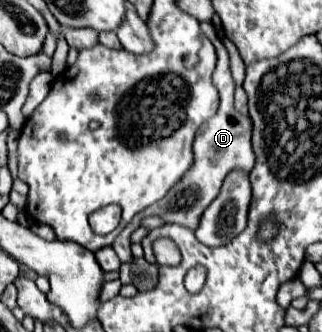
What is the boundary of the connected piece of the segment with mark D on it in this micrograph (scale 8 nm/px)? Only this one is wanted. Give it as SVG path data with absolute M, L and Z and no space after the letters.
M202 21L200 29L212 41L212 45L216 47L218 63L216 63L216 69L214 69L214 85L220 91L220 109L210 121L206 121L198 129L198 133L194 137L194 165L192 165L190 171L186 171L186 177L182 177L182 181L178 181L178 185L174 185L174 189L170 189L170 193L166 193L166 197L162 197L162 201L158 201L158 203L146 207L142 213L134 215L130 225L126 225L126 229L122 229L120 235L116 237L112 247L118 253L120 261L130 261L132 259L130 235L132 235L132 231L136 231L140 227L140 221L146 215L158 215L166 223L176 223L176 225L182 225L182 227L188 227L188 229L196 231L202 213L218 197L224 177L234 169L242 169L244 173L250 173L252 167L254 167L254 151L252 151L252 143L250 143L252 119L234 109L234 79L230 75L230 57L226 53L226 47L218 39L214 27L208 21Z

